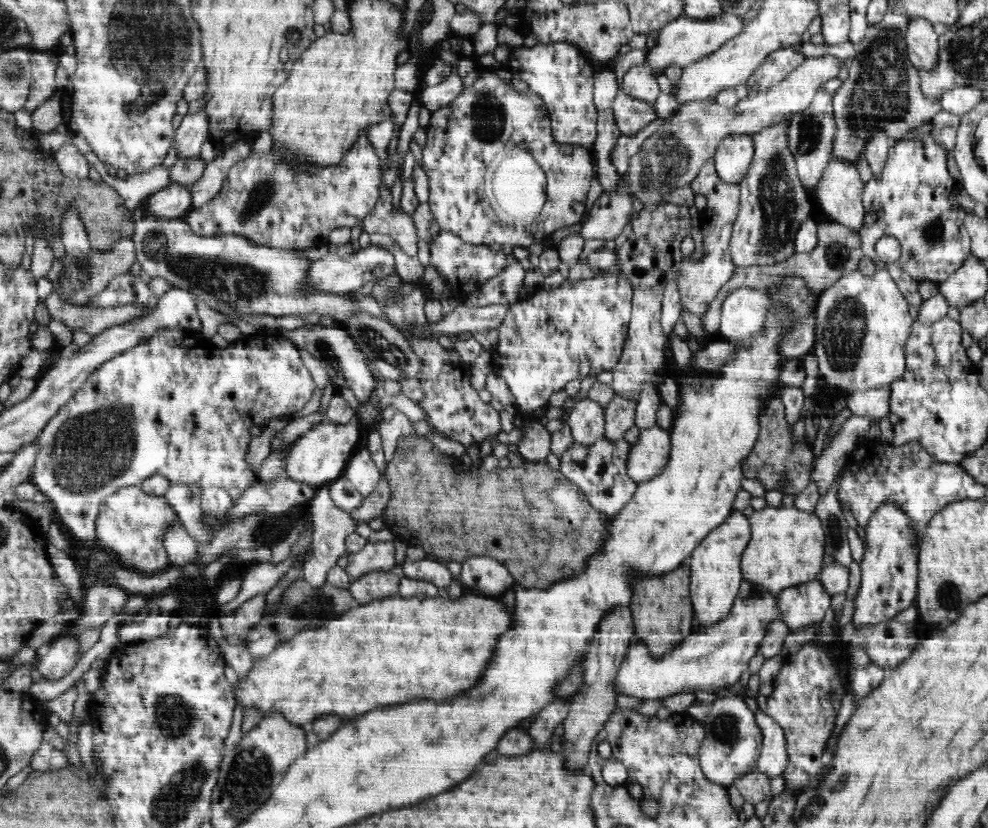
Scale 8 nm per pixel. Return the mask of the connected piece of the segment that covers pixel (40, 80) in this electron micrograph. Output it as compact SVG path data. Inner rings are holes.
M31 51L30 63L32 63L32 88L26 98L24 110L32 113L42 102L48 102L48 98L54 96L54 92L59 88L55 76L60 66L60 52Z

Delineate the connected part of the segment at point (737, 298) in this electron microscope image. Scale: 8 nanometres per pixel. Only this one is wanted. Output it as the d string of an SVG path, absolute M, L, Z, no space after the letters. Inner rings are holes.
M741 287L728 294L722 304L718 337L734 344L750 338L764 327L773 298L765 290Z

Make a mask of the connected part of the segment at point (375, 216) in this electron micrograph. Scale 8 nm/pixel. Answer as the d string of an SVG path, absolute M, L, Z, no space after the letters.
M383 180L379 186L379 201L376 202L375 209L360 225L369 234L390 236L408 256L418 256L419 237L413 217L404 213L402 207L394 207L392 193Z

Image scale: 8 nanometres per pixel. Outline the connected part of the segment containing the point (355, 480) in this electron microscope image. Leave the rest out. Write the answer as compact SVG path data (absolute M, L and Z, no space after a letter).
M362 449L360 452L355 452L347 462L344 477L348 479L355 490L362 496L367 497L375 488L376 485L384 478L378 471L378 467L368 449Z

